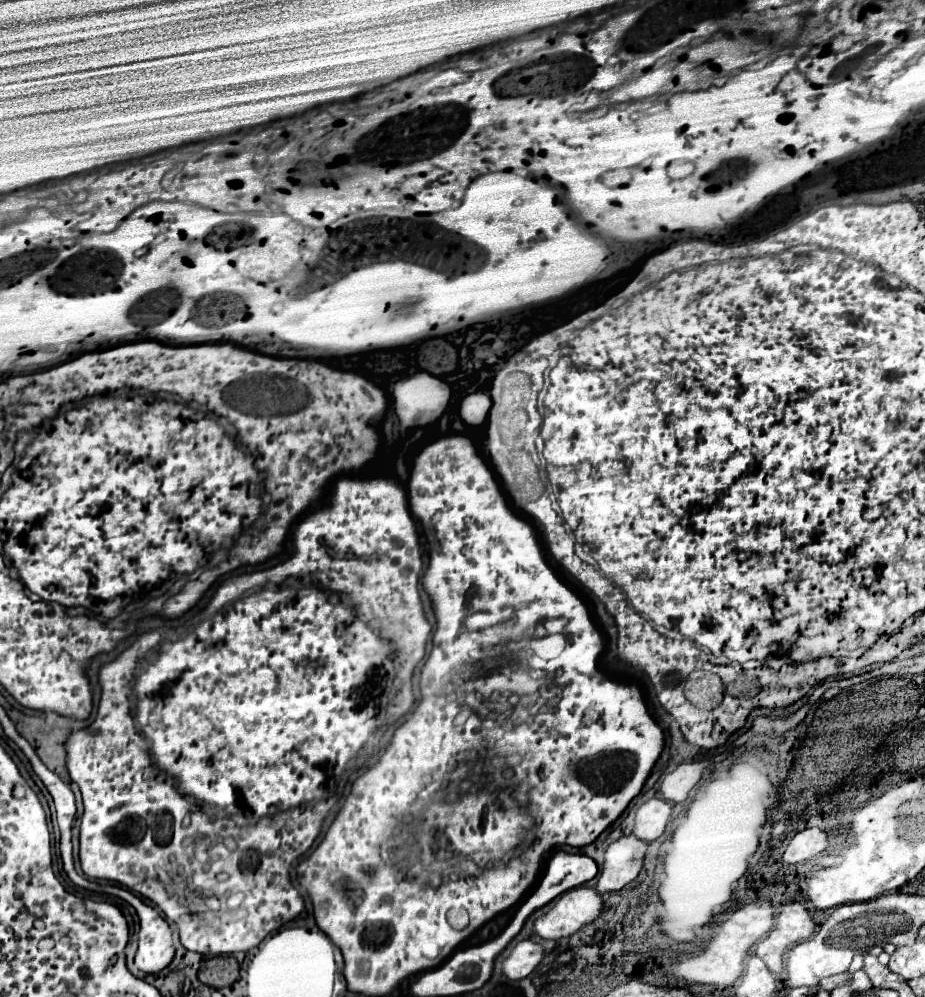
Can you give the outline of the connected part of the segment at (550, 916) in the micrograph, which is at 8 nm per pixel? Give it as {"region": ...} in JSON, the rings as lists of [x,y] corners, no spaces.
{"region":[[[572,889],[552,901],[550,911],[534,921],[542,939],[560,939],[576,933],[584,923],[594,921],[602,911],[602,899],[594,889]]]}

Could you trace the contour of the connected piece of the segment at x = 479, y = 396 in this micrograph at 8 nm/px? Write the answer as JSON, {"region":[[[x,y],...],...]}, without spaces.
{"region":[[[470,393],[468,397],[462,399],[460,405],[460,417],[468,423],[468,425],[482,425],[488,417],[490,411],[490,397],[484,393]]]}

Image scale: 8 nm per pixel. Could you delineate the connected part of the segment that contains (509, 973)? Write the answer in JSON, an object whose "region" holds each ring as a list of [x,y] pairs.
{"region":[[[520,941],[516,947],[510,951],[510,955],[502,961],[504,975],[512,981],[518,981],[526,975],[530,975],[536,965],[542,961],[542,947],[534,941]]]}

